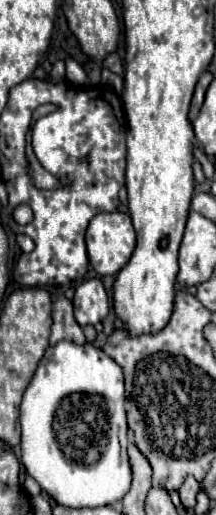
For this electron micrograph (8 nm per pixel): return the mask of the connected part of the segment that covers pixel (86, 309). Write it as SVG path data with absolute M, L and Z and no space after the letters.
M101 279L83 281L75 289L73 307L75 307L75 319L81 327L101 323L111 311L109 295L107 295Z

